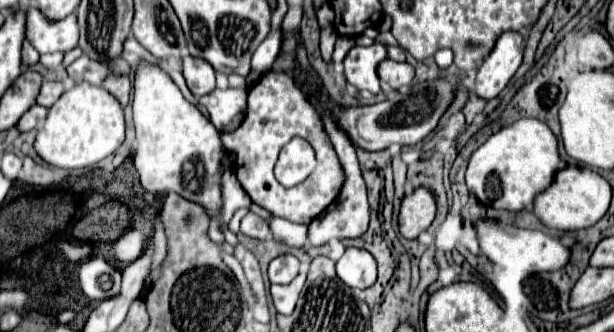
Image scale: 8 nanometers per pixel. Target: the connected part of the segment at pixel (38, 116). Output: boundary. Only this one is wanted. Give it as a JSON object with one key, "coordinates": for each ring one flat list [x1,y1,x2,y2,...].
{"coordinates":[[35,104,35,106,31,106,31,108,27,110,27,114,21,116,21,120,17,122,17,128,19,128,21,132,27,132,27,130,33,130,33,128,39,128,39,126,43,124,45,116,47,116,47,108]]}

